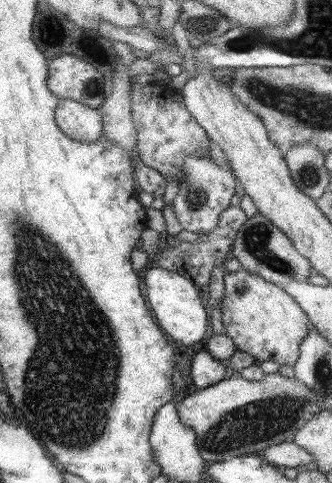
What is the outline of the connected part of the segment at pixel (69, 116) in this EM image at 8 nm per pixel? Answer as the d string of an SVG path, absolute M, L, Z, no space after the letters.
M60 99L54 115L56 127L70 139L94 143L103 137L102 114L98 109L71 99Z

